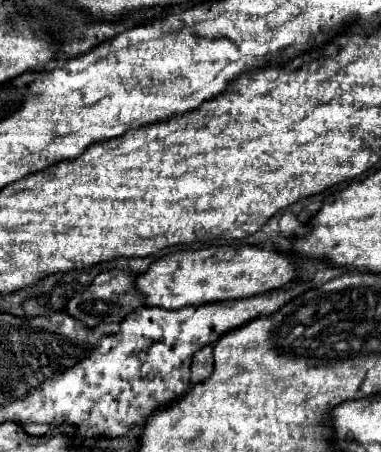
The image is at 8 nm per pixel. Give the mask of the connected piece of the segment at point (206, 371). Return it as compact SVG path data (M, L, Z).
M204 346L196 352L196 358L192 360L192 378L190 382L204 380L212 374L212 346Z

